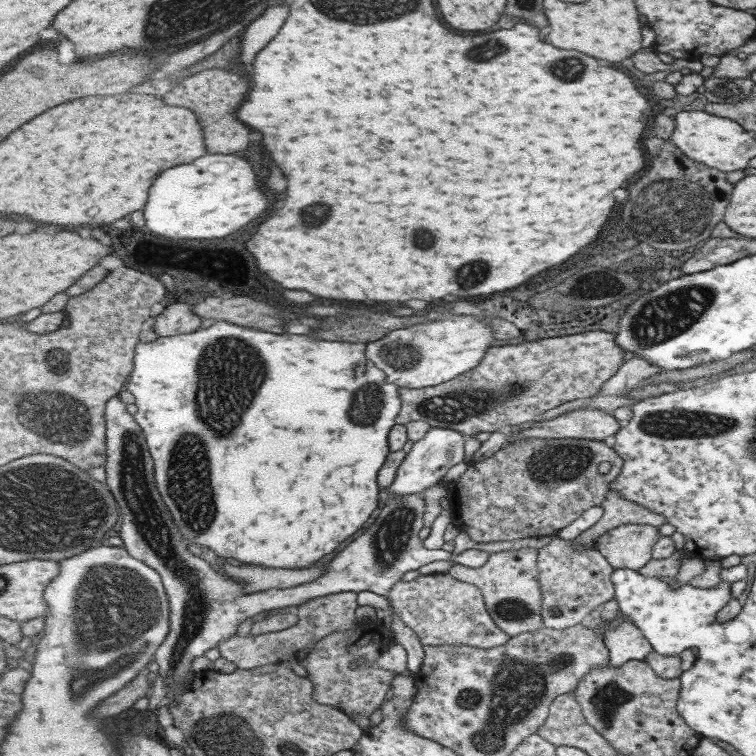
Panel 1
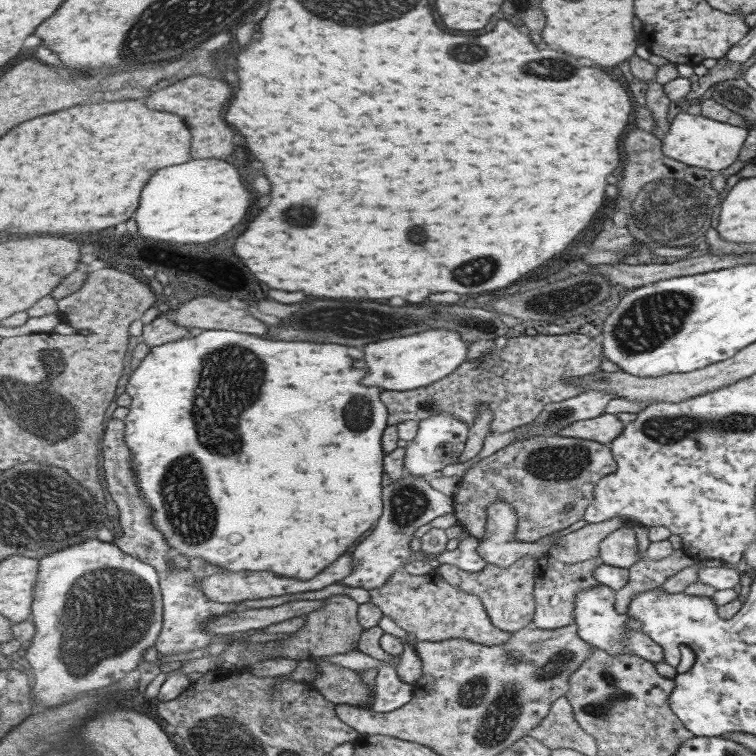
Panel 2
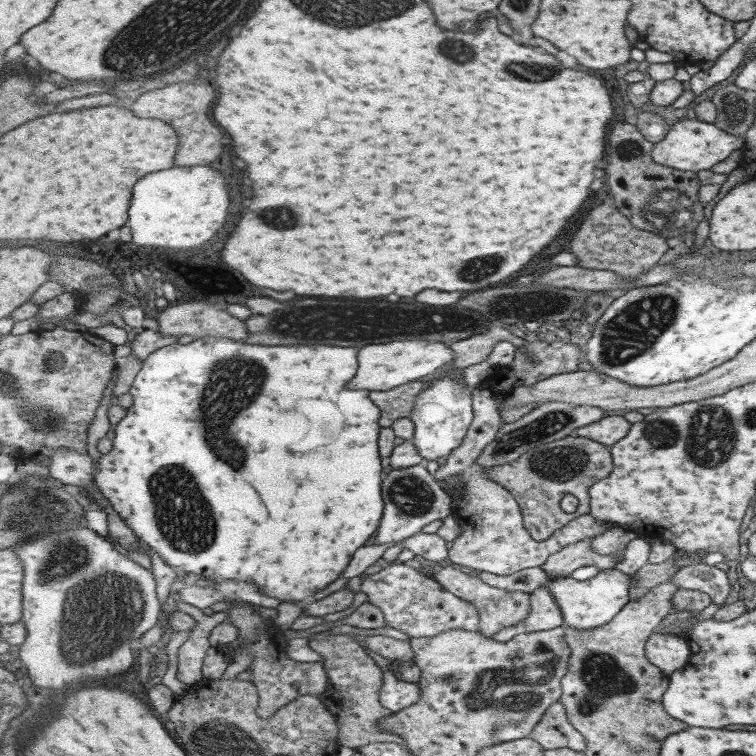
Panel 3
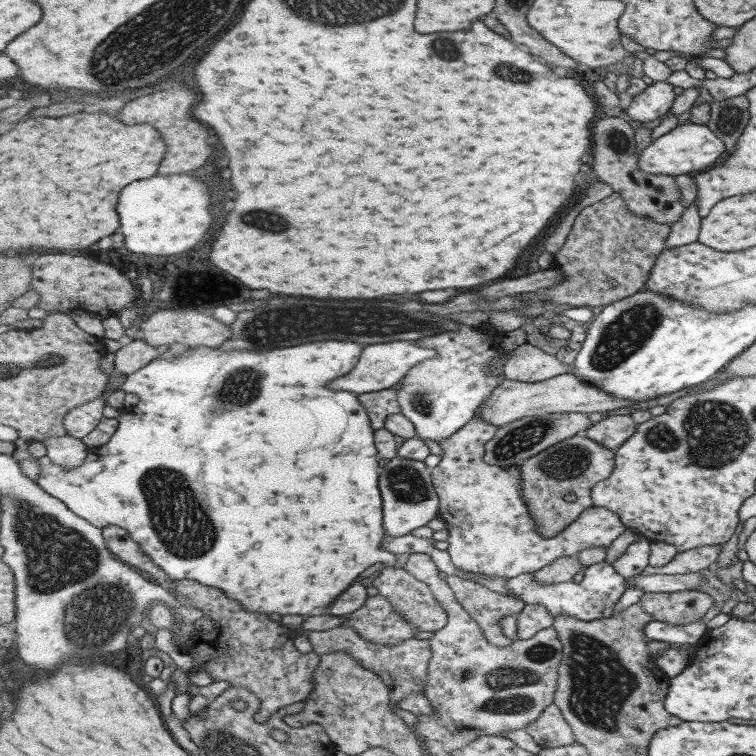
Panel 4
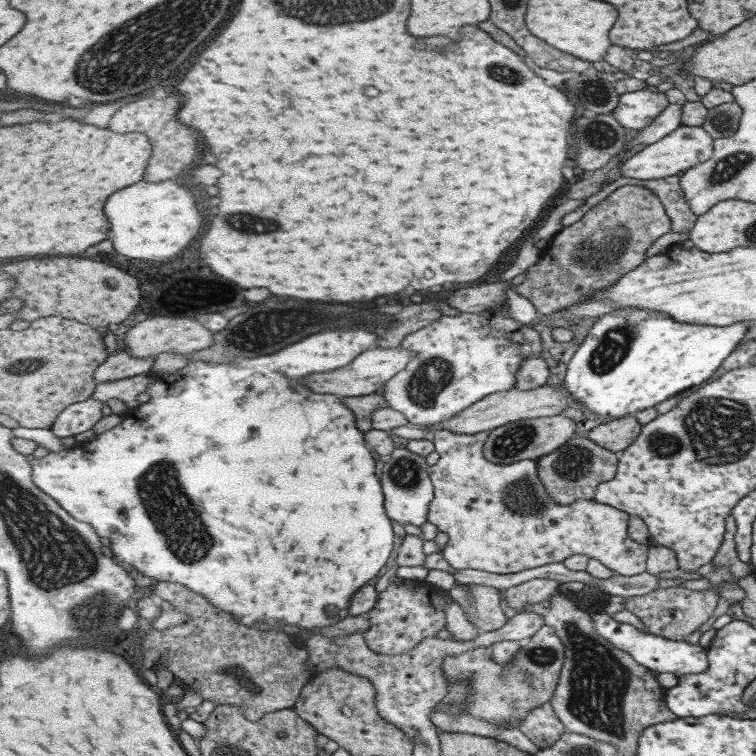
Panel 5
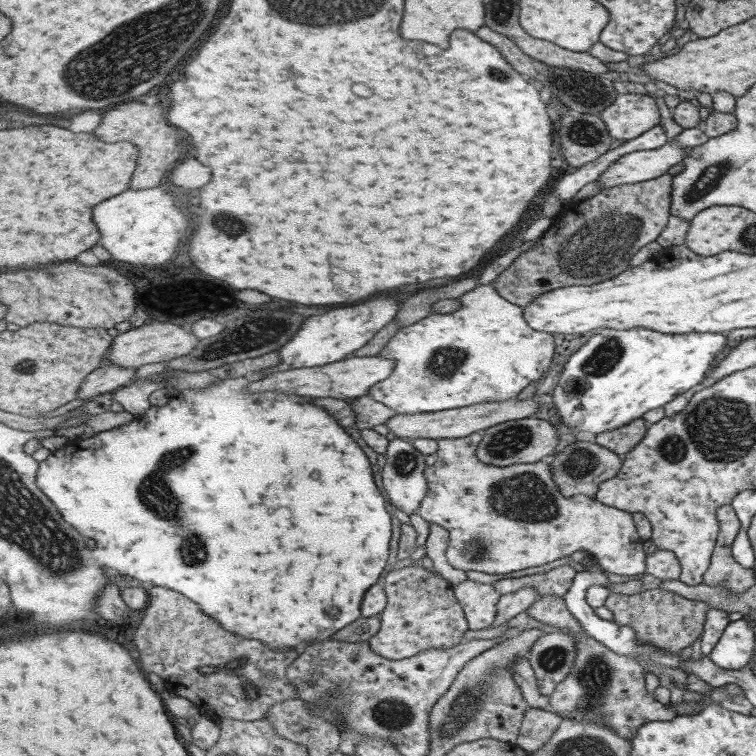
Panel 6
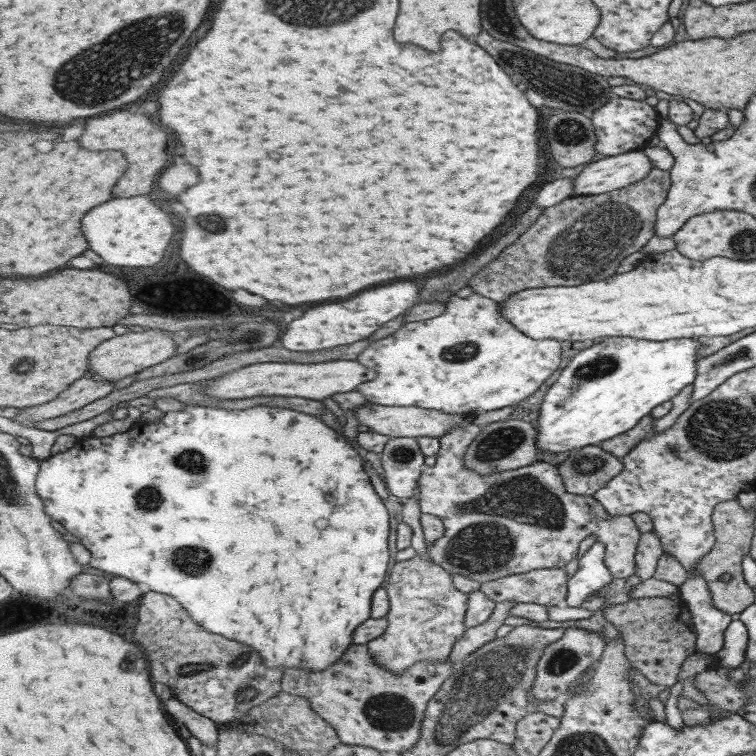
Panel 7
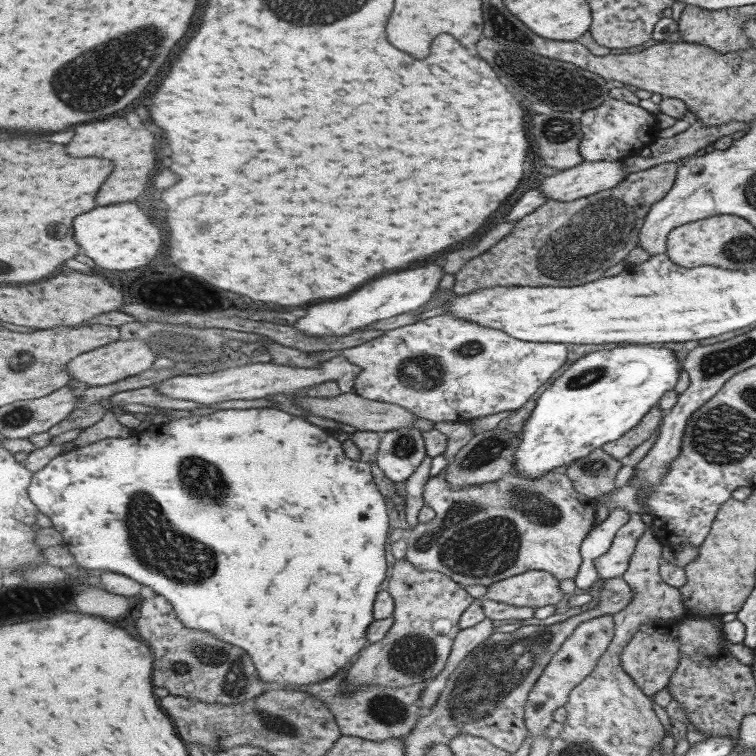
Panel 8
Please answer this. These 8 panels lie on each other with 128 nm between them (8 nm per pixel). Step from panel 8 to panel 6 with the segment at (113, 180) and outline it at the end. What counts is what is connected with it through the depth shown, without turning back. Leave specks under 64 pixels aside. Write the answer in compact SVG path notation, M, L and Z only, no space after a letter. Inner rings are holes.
M131 102L131 104L121 104L119 108L107 112L103 116L101 126L95 130L95 134L99 134L99 138L103 138L105 142L135 142L135 146L139 147L138 169L135 171L134 177L131 179L131 188L135 190L143 190L143 188L155 188L163 182L161 178L165 178L169 172L165 170L173 170L179 160L183 158L185 152L185 134L183 130L171 126L167 122L165 110L163 106L147 106L141 102Z

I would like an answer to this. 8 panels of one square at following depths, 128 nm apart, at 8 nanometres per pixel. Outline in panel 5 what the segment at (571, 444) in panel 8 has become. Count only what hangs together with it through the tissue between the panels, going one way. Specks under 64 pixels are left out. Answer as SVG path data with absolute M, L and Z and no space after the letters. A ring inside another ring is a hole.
M624 306L608 312L589 330L567 365L564 388L578 400L578 408L586 408L607 420L625 417L653 407L691 386L705 382L745 334L745 322L715 328L706 324L679 324L667 315L645 312L643 308Z

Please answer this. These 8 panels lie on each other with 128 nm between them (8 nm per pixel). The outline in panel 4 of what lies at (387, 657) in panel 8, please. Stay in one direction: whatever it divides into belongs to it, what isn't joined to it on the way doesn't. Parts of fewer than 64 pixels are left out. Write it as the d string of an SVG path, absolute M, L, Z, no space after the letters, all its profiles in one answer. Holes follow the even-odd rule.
M376 594L367 599L361 609L346 616L346 627L357 629L359 634L375 644L401 644L419 634L395 608L389 597Z

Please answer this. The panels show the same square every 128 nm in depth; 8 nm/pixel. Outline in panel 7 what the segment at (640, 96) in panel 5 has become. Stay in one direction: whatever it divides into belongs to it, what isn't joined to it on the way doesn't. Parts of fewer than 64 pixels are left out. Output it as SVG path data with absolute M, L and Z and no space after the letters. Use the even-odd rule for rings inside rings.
M612 96L605 106L591 115L591 120L594 122L599 136L598 157L615 156L640 150L643 148L645 140L651 139L657 130L657 114L644 100L627 100L627 98Z

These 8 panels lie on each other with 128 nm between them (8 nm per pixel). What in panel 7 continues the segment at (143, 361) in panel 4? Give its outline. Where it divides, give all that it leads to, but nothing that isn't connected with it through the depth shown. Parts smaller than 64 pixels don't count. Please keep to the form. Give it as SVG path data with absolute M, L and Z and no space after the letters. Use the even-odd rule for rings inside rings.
M83 377L75 381L69 389L55 398L54 401L36 407L25 407L12 419L27 427L30 424L35 424L35 422L41 422L41 420L65 416L71 410L79 410L79 408L83 408L83 406L87 406L87 404L91 404L99 398L109 396L111 392L113 392L112 380L97 381L91 377Z

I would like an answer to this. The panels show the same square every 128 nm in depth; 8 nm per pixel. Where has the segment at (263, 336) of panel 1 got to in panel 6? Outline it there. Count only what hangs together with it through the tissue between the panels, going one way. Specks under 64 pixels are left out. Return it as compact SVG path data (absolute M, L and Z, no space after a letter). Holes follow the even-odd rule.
M395 296L369 298L365 304L335 308L321 316L311 316L303 324L303 328L281 348L281 364L251 372L239 378L212 378L209 388L190 388L180 392L171 392L169 401L165 405L153 405L144 415L136 416L133 422L102 431L86 439L70 440L62 449L49 455L47 460L39 462L35 484L55 503L55 506L59 508L59 513L63 514L63 518L69 522L69 525L73 524L81 535L95 541L96 548L93 548L93 558L97 560L97 565L105 569L112 568L119 574L131 576L141 582L149 582L153 587L164 586L176 590L195 601L203 609L203 613L221 623L220 625L225 630L230 630L243 638L260 640L271 646L273 650L295 648L302 651L307 647L306 642L315 643L331 639L347 625L362 618L365 594L374 584L378 583L377 580L381 579L381 574L385 572L389 564L387 562L389 544L391 544L391 534L393 534L391 514L387 512L385 496L381 494L373 478L371 460L365 456L363 448L343 430L341 422L329 410L326 410L326 407L318 406L317 403L312 402L311 398L293 397L283 392L268 390L253 394L249 392L247 385L266 377L267 373L330 365L349 358L369 342L374 341L376 334L385 329L395 316L397 316ZM257 506L265 506L277 512L257 512L257 514L251 512L251 508L257 508ZM163 510L167 512L171 510L171 514L163 516ZM159 530L161 530L161 540L159 540ZM297 542L303 546L285 546L285 544L297 544ZM271 544L277 544L277 546L271 546ZM249 556L255 560L263 560L263 562L249 562Z

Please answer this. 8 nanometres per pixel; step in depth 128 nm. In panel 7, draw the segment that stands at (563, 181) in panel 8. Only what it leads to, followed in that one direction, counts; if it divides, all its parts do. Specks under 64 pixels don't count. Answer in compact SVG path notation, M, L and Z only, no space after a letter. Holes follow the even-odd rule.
M641 149L598 157L576 175L574 191L579 196L610 193L641 181L653 168Z

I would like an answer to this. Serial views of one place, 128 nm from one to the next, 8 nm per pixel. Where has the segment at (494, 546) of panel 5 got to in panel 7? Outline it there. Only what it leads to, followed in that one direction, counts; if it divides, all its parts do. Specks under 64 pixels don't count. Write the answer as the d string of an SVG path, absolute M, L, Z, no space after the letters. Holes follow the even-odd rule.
M467 423L462 427L455 427L451 429L446 435L441 438L440 453L437 455L437 461L434 465L425 467L422 478L418 484L418 500L419 506L421 506L422 514L429 514L432 518L438 518L444 522L445 536L439 538L439 542L433 542L428 544L429 555L428 558L435 564L442 566L447 572L454 572L454 574L460 574L461 576L468 576L473 580L486 583L489 581L497 580L499 578L513 576L514 574L526 573L532 570L550 569L550 568L565 568L579 552L579 544L587 538L589 535L595 536L595 543L601 542L605 544L605 566L610 572L611 578L626 578L637 572L637 563L635 556L637 554L637 547L639 542L639 532L637 532L637 526L633 524L630 516L618 516L611 515L607 511L607 508L603 507L603 504L594 496L580 496L579 494L572 494L567 491L565 480L561 475L559 466L545 463L544 461L537 461L531 465L527 465L521 468L515 468L513 470L504 470L501 473L493 473L493 475L479 475L466 466L465 456L467 449L470 448L472 442L479 436L482 426L477 426L472 423Z

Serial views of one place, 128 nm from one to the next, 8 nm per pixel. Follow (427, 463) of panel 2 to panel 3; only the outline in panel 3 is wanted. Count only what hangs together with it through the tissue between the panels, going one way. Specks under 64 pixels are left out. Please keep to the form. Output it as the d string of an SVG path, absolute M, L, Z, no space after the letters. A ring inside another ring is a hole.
M447 364L427 379L430 387L418 394L414 412L410 416L416 424L413 441L425 460L437 460L439 456L449 456L461 446L471 423L474 421L474 389L470 389L463 378L463 369ZM460 378L462 378L460 380Z

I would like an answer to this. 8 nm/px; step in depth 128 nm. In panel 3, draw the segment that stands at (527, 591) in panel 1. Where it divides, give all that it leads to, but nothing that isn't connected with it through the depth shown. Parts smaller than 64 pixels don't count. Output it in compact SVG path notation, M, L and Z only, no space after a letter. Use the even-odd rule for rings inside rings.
M445 563L442 569L434 575L437 582L440 582L446 590L455 594L459 598L472 602L481 613L480 630L487 637L501 632L507 626L516 626L519 629L527 622L531 616L531 594L521 591L505 591L503 589L489 586L480 577L470 576L453 568L453 563Z

